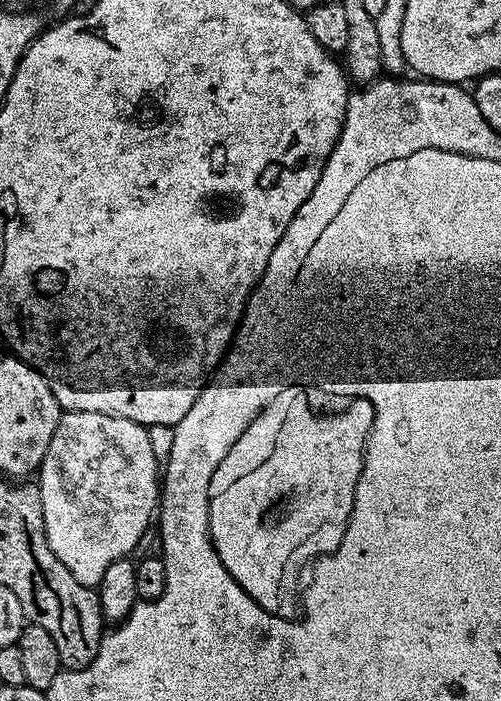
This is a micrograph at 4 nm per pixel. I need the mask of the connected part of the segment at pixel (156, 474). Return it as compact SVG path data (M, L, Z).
M61 411L58 427L54 430L49 449L46 450L46 457L40 463L36 483L42 494L43 520L46 526L47 541L50 542L51 549L54 550L54 554L59 561L83 585L97 587L100 580L102 580L102 576L104 576L106 568L118 561L118 559L131 555L131 551L137 546L147 530L151 518L153 521L159 503L160 462L156 460L156 452L149 432L151 431L145 425L131 422L130 419L118 418L108 414L98 414L92 411Z

